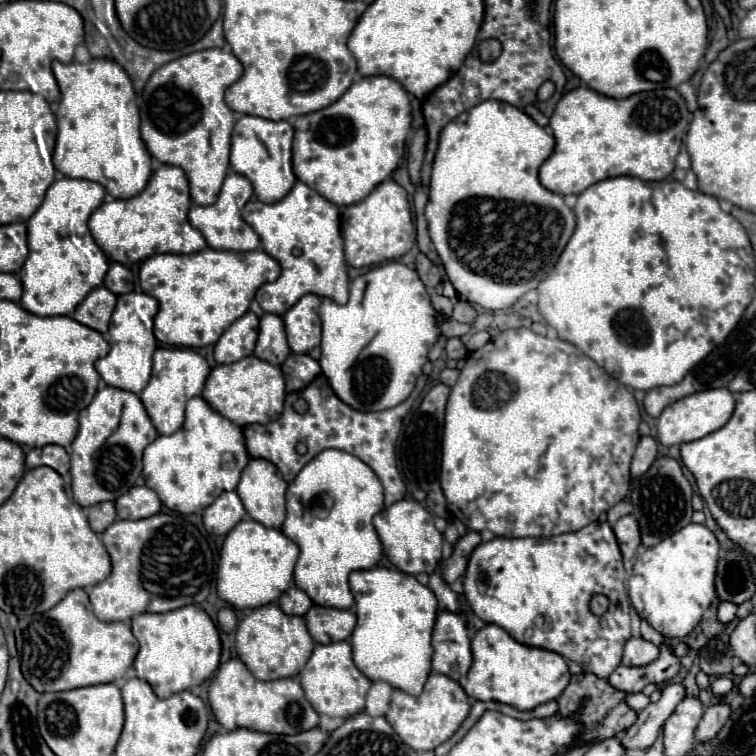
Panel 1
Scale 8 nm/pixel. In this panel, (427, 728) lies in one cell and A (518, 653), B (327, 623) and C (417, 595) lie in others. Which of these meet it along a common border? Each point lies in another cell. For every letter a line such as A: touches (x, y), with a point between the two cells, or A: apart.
A: touches (464, 691)
B: apart
C: touches (413, 695)

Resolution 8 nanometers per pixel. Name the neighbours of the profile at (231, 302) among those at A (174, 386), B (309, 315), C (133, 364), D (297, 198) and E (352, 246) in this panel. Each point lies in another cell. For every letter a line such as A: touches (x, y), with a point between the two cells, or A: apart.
A: touches (179, 347)
B: apart
C: touches (156, 313)
D: touches (269, 281)
E: apart

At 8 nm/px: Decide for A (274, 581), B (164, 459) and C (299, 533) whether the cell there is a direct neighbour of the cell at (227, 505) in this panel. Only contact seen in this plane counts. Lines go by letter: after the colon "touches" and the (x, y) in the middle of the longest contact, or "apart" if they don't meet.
A: touches (235, 525)
B: touches (214, 499)
C: apart

